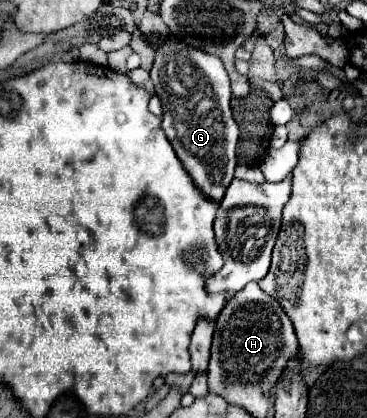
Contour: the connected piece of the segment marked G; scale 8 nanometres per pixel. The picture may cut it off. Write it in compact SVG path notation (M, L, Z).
M168 33L156 49L150 77L162 101L162 129L168 141L202 195L218 203L234 179L240 135L230 111L232 91L224 63L216 55L198 51L198 47L190 47Z

